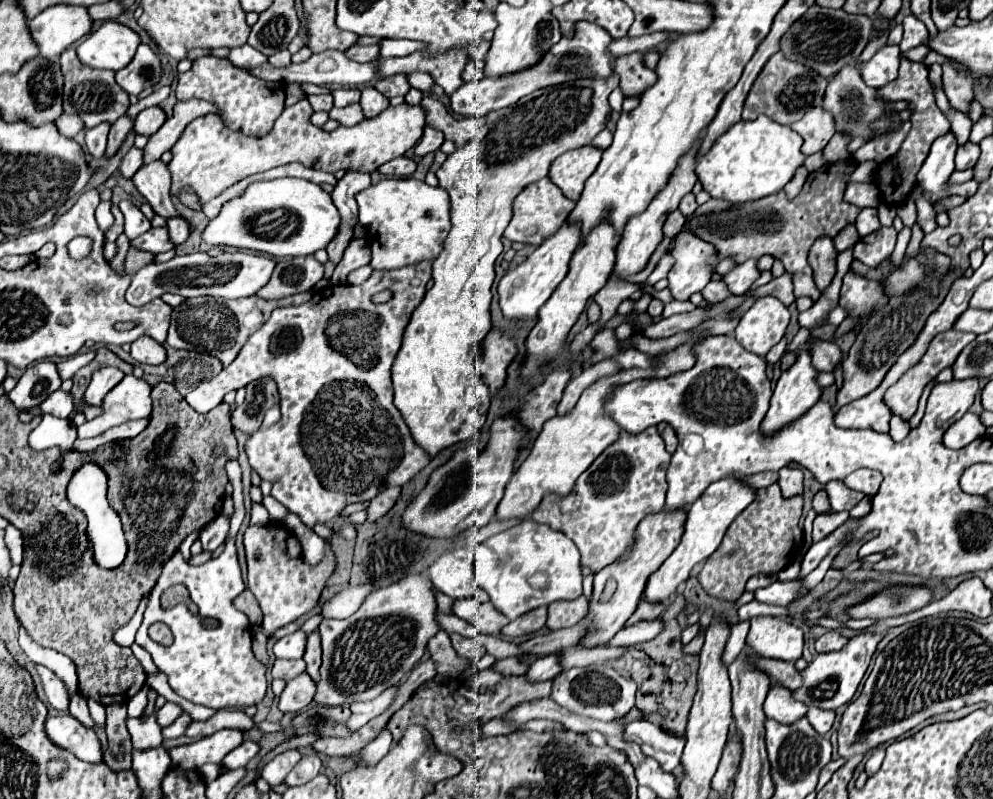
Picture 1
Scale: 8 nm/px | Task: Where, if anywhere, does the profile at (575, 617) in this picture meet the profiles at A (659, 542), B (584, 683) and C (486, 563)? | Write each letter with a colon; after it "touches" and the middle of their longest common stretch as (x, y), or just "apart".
A: touches (587, 611)
B: apart
C: touches (565, 599)

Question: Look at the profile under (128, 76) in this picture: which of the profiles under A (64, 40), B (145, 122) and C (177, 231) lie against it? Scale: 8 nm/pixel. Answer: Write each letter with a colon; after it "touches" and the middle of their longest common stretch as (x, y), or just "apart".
A: apart
B: apart
C: apart

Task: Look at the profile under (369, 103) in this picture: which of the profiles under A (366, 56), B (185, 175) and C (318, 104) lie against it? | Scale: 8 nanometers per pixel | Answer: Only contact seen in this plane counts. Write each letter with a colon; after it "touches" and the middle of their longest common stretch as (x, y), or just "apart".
A: apart
B: touches (378, 114)
C: apart

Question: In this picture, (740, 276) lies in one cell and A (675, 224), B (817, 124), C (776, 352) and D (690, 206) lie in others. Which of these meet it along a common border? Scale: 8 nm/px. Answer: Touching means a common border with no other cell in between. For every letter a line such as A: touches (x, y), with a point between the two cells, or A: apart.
A: apart
B: apart
C: apart
D: apart

